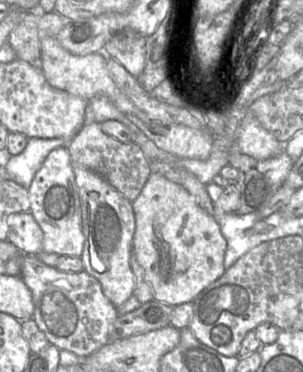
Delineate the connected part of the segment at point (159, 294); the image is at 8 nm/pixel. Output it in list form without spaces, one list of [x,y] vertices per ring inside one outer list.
[[[150,173],[140,194],[131,203],[135,216],[132,251],[144,270],[144,277],[152,289],[154,300],[171,306],[191,302],[201,291],[224,274],[227,242],[220,226],[215,216],[201,208],[195,197],[183,186],[161,174]]]

